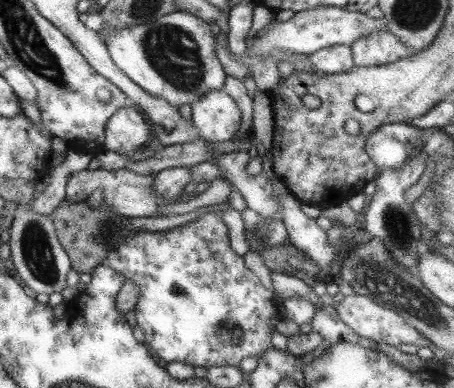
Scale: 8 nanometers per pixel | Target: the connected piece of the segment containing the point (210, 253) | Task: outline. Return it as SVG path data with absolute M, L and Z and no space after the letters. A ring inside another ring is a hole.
M207 212L181 227L165 231L133 231L123 243L107 251L104 263L139 286L135 311L137 327L143 331L143 344L147 344L159 359L167 363L183 363L191 368L238 366L245 357L257 357L271 350L271 335L275 332L272 317L276 311L272 292L264 288L259 279L242 263L243 257L229 246L221 215ZM230 320L240 332L236 345L224 345L218 337L218 328Z

